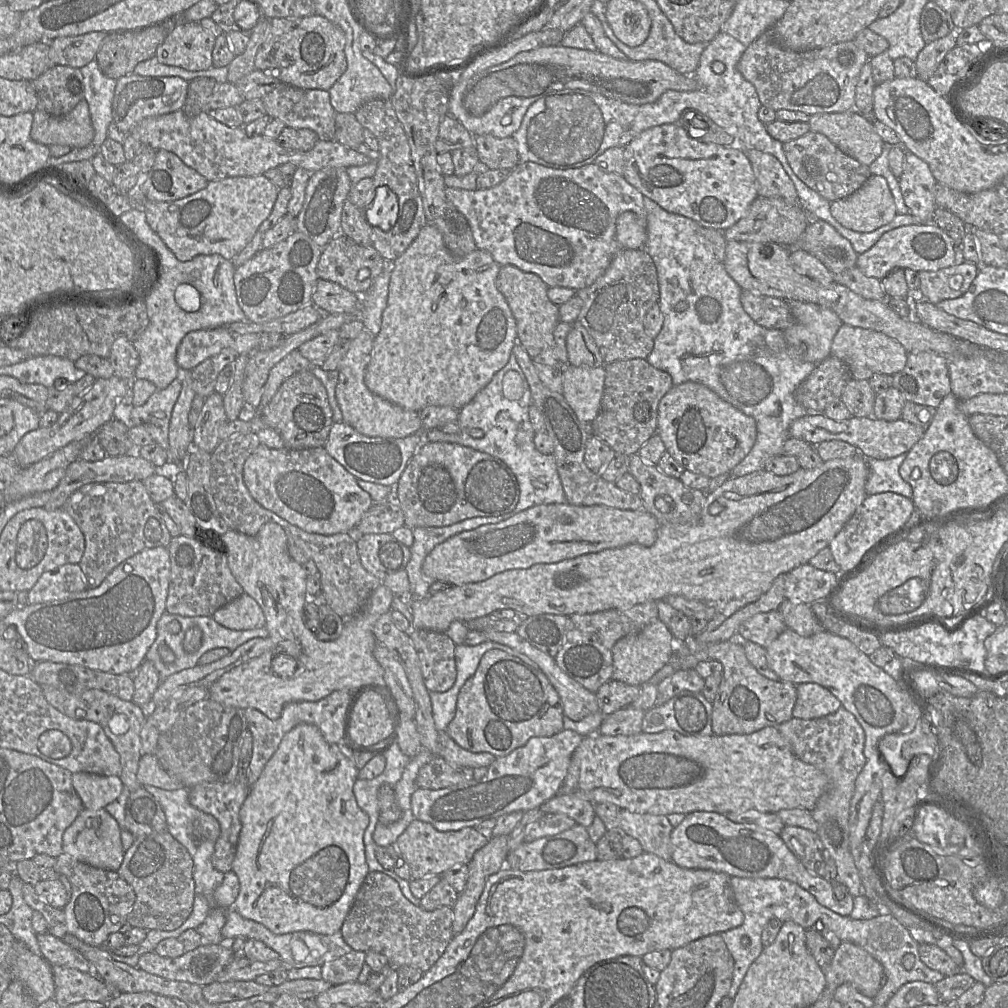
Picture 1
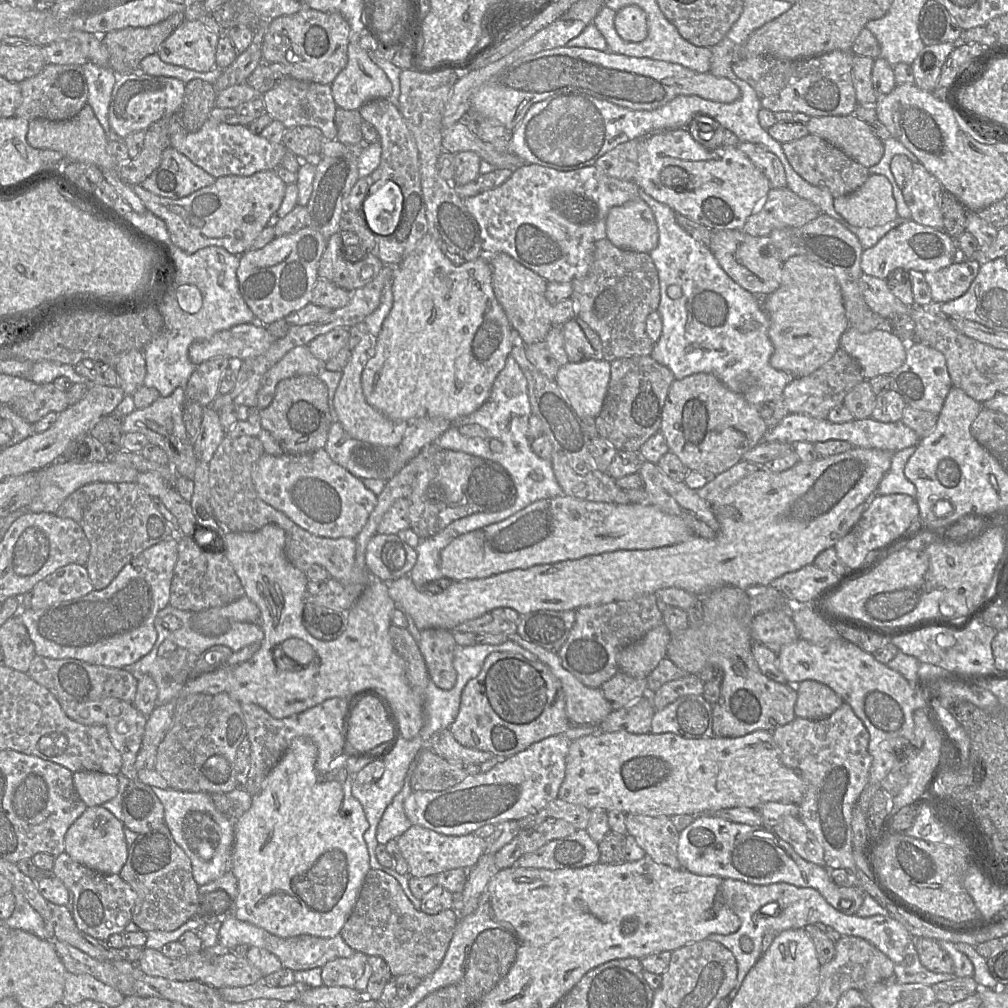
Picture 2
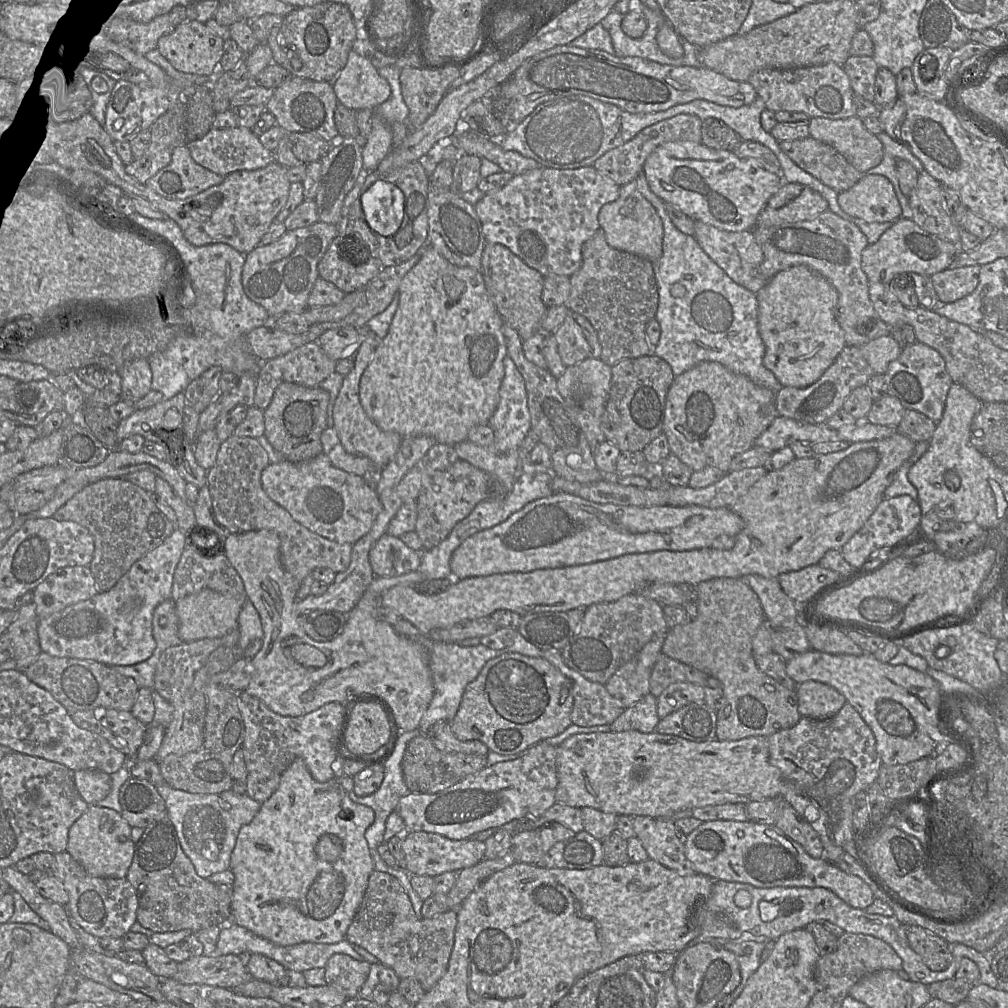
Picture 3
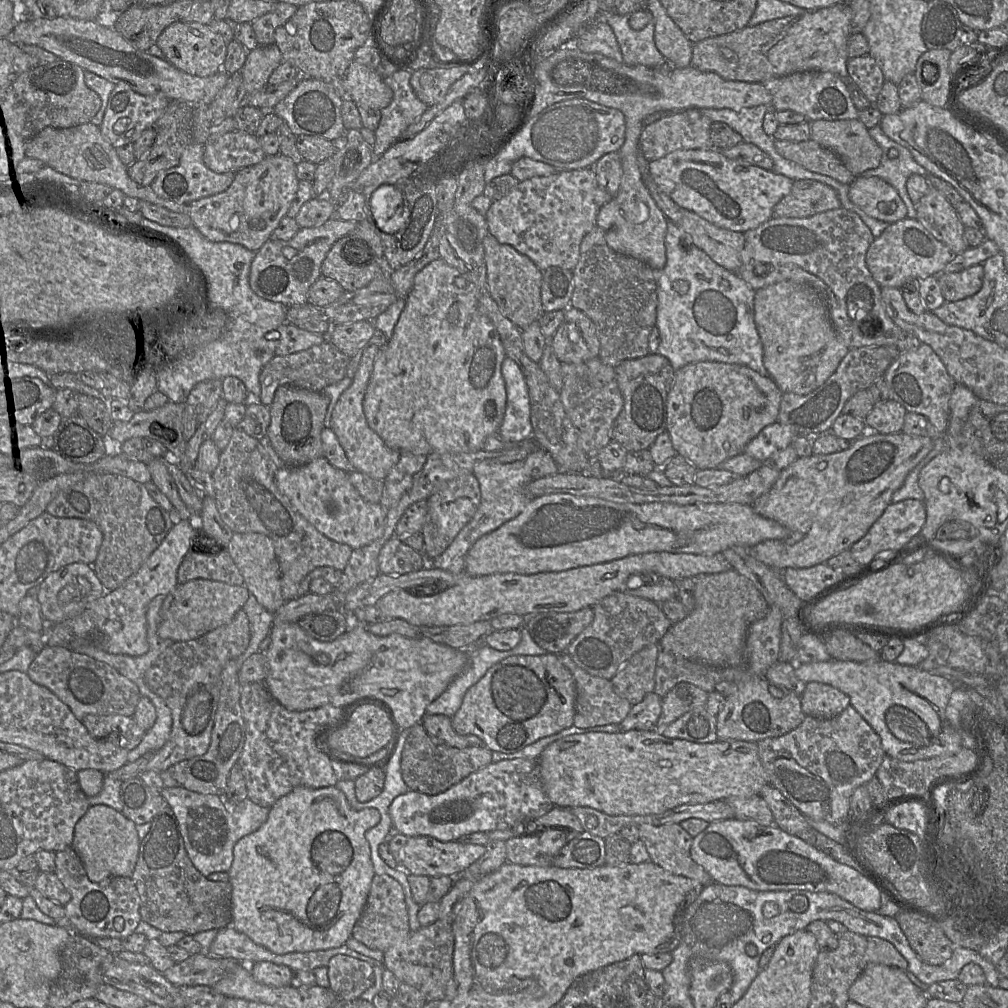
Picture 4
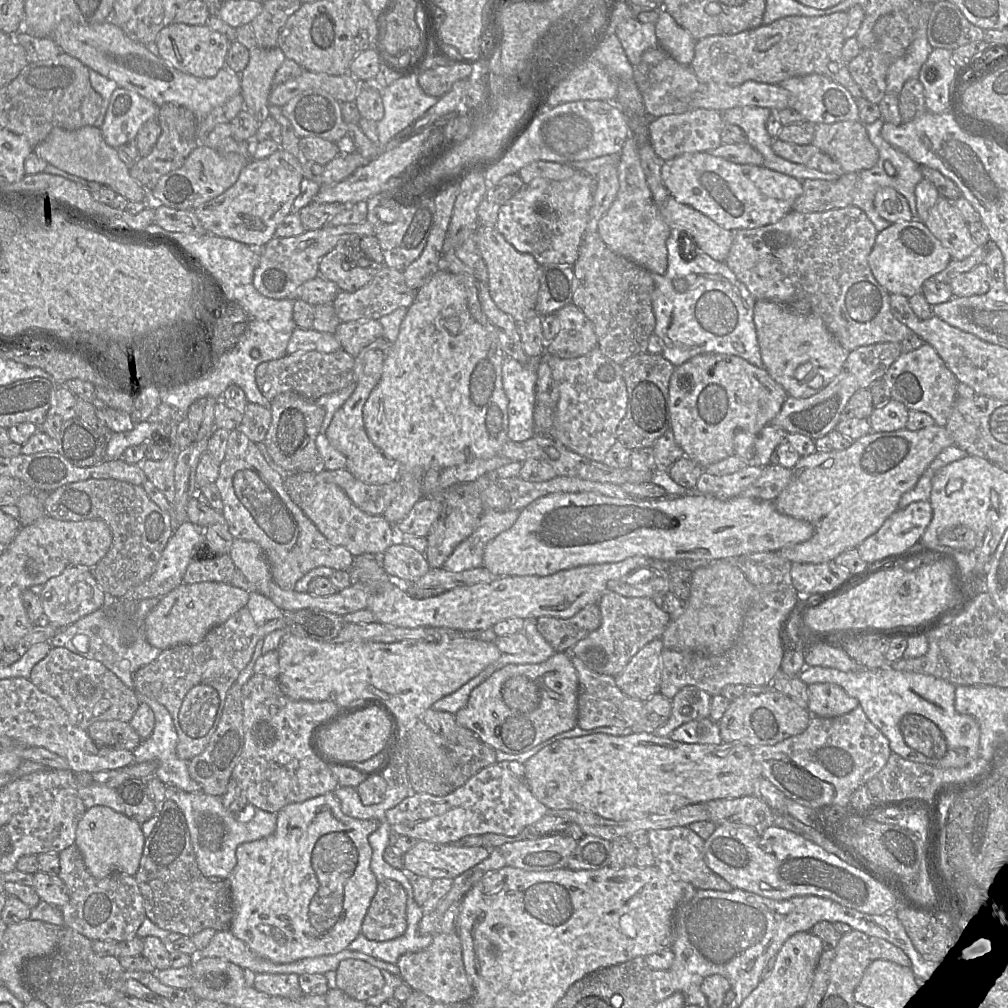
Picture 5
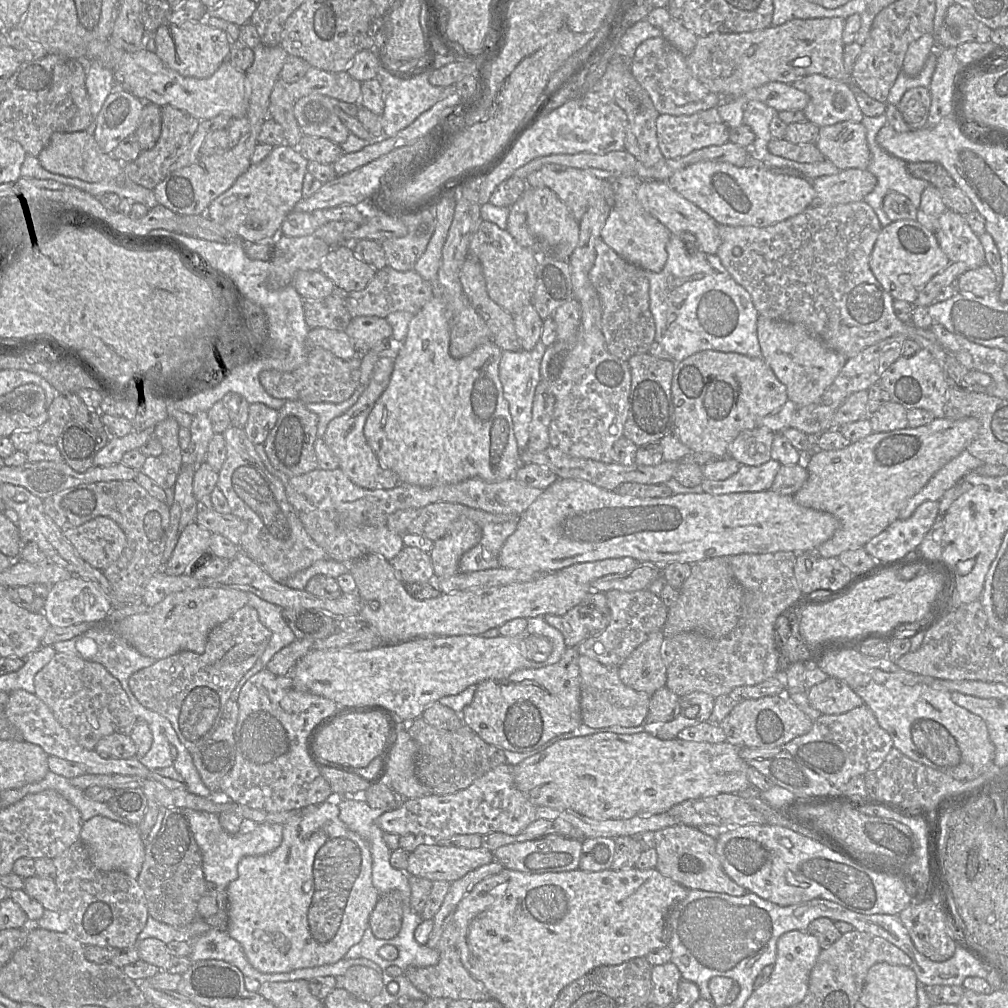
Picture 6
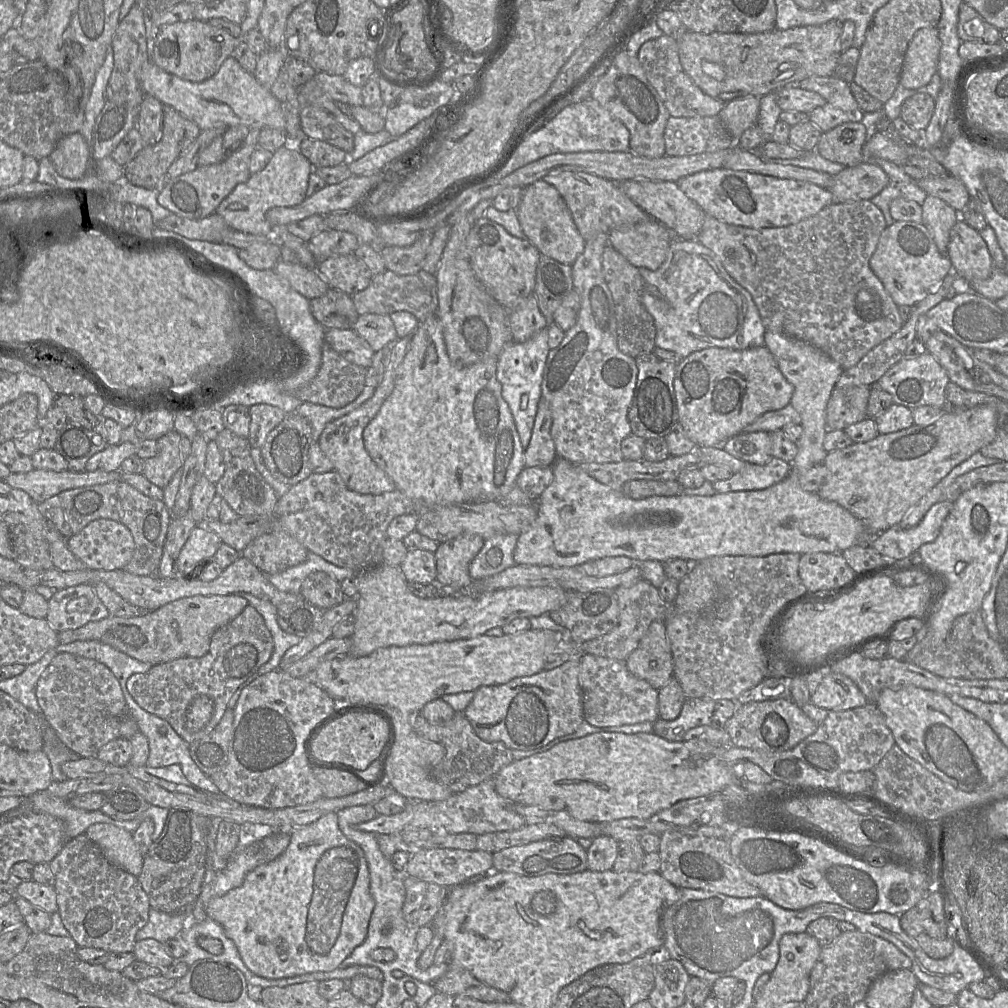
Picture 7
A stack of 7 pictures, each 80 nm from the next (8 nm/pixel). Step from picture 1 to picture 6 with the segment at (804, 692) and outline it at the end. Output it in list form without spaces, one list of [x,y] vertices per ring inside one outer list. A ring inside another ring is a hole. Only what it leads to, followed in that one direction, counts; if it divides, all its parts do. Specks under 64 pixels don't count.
[[[829,677],[807,690],[808,701],[821,714],[838,715],[864,704],[844,681]]]

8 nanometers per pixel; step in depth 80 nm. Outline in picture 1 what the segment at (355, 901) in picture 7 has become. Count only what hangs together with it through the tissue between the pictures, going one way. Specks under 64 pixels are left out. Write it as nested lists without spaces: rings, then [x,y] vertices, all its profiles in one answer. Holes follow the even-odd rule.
[[[299,724],[284,735],[278,749],[263,768],[259,779],[250,786],[249,793],[239,812],[241,830],[232,862],[232,870],[239,879],[240,890],[233,904],[233,909],[242,917],[261,923],[275,934],[308,931],[331,935],[341,930],[355,897],[369,872],[363,842],[364,832],[369,825],[369,817],[358,806],[353,793],[358,771],[353,755],[345,753],[340,745],[326,742],[320,730],[314,725]]]

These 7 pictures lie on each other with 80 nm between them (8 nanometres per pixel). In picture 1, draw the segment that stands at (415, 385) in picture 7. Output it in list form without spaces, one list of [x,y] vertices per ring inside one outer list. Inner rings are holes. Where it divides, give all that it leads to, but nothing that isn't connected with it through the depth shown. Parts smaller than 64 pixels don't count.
[[[427,223],[406,251],[393,262],[389,281],[387,306],[382,314],[381,329],[373,339],[373,353],[366,366],[364,382],[368,389],[381,398],[406,410],[420,412],[428,406],[450,406],[460,410],[483,389],[494,374],[508,362],[512,348],[516,343],[517,326],[506,299],[496,287],[500,265],[483,250],[475,249],[464,257],[456,257],[447,249],[442,234],[433,225]]]

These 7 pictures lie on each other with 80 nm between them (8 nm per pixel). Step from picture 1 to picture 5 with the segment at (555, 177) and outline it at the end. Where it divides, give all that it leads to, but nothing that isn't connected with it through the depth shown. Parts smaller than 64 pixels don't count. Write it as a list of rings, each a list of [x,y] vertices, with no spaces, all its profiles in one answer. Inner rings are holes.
[[[577,173],[562,181],[533,179],[500,206],[495,228],[518,252],[532,255],[540,266],[573,266],[586,233],[594,186],[595,177],[586,173]],[[540,203],[547,203],[554,213],[539,214],[537,208]]]

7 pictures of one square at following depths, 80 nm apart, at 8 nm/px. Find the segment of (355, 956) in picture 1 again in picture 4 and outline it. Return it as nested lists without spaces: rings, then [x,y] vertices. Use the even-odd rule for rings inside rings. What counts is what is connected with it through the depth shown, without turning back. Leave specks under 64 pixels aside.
[[[344,954],[329,960],[327,974],[329,989],[344,1001],[360,998],[374,983],[373,968],[368,962]]]

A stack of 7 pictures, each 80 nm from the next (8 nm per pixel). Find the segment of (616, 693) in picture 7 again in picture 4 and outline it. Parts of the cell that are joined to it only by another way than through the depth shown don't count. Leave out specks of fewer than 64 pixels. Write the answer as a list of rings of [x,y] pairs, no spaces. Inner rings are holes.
[[[567,652],[560,653],[559,658],[576,682],[573,725],[588,728],[621,723],[632,704],[614,692],[611,681],[589,674]]]

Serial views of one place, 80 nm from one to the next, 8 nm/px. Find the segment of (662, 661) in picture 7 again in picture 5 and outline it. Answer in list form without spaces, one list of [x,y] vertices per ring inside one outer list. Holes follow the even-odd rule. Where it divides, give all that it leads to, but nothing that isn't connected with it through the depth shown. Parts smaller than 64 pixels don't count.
[[[661,638],[642,647],[615,676],[618,688],[631,698],[643,702],[660,691],[660,654],[664,649]]]

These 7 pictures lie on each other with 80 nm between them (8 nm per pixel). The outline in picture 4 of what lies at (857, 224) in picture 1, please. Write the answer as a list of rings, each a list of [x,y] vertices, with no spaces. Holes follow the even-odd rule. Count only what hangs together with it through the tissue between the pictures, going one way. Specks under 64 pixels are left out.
[[[856,176],[849,199],[868,216],[894,223],[907,217],[907,207],[897,190],[877,176]]]

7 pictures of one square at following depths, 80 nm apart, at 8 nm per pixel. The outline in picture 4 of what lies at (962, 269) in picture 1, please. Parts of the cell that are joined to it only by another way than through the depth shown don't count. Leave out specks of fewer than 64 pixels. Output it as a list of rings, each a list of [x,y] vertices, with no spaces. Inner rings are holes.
[[[977,264],[959,272],[944,272],[943,271],[939,275],[931,275],[931,276],[937,277],[938,283],[939,283],[939,286],[940,286],[940,289],[945,301],[955,302],[955,301],[965,299],[967,297],[971,297],[975,295],[977,292],[979,292],[979,290],[982,288],[982,285],[983,285],[984,268],[983,268],[983,264]]]

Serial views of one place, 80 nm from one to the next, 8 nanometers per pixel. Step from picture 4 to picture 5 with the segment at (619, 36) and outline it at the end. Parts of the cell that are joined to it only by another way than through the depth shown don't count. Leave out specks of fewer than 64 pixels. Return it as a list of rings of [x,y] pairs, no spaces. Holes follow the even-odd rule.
[[[627,19],[616,26],[614,33],[633,67],[640,63],[645,51],[659,48],[654,23],[641,23],[637,19]]]

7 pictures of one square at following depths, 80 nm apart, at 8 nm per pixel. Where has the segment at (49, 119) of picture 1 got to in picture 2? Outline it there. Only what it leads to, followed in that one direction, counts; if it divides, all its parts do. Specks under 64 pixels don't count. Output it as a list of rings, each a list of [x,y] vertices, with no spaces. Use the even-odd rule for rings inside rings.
[[[87,103],[78,114],[74,117],[62,120],[52,121],[44,118],[35,118],[29,121],[27,142],[28,144],[39,150],[55,150],[61,152],[63,157],[74,162],[91,163],[98,166],[100,169],[118,169],[116,159],[107,152],[108,136],[94,114],[92,107]]]

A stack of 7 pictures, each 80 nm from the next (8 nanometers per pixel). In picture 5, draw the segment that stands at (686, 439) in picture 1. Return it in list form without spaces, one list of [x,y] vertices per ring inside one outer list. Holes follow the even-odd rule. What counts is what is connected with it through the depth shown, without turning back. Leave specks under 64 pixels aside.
[[[700,354],[689,359],[682,365],[675,367],[671,376],[669,385],[669,414],[671,421],[670,429],[673,432],[675,442],[680,448],[682,448],[685,456],[705,469],[711,464],[717,463],[729,456],[734,455],[735,434],[738,431],[746,431],[749,433],[759,432],[776,417],[788,396],[789,395],[785,389],[769,375],[766,369],[758,368],[741,357],[724,354]]]

